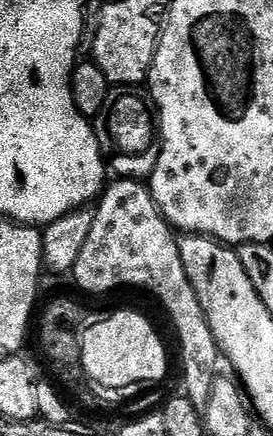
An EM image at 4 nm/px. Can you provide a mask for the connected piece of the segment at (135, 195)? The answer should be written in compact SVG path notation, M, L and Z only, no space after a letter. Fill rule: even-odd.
M117 179L114 182L96 202L91 231L87 234L87 243L83 243L83 252L79 259L75 259L71 280L85 293L109 293L120 285L138 285L154 293L177 328L177 341L181 344L181 373L185 376L184 396L198 411L204 410L215 393L213 384L217 381L219 350L207 323L207 315L187 279L187 271L183 271L178 238L159 211L144 180Z

